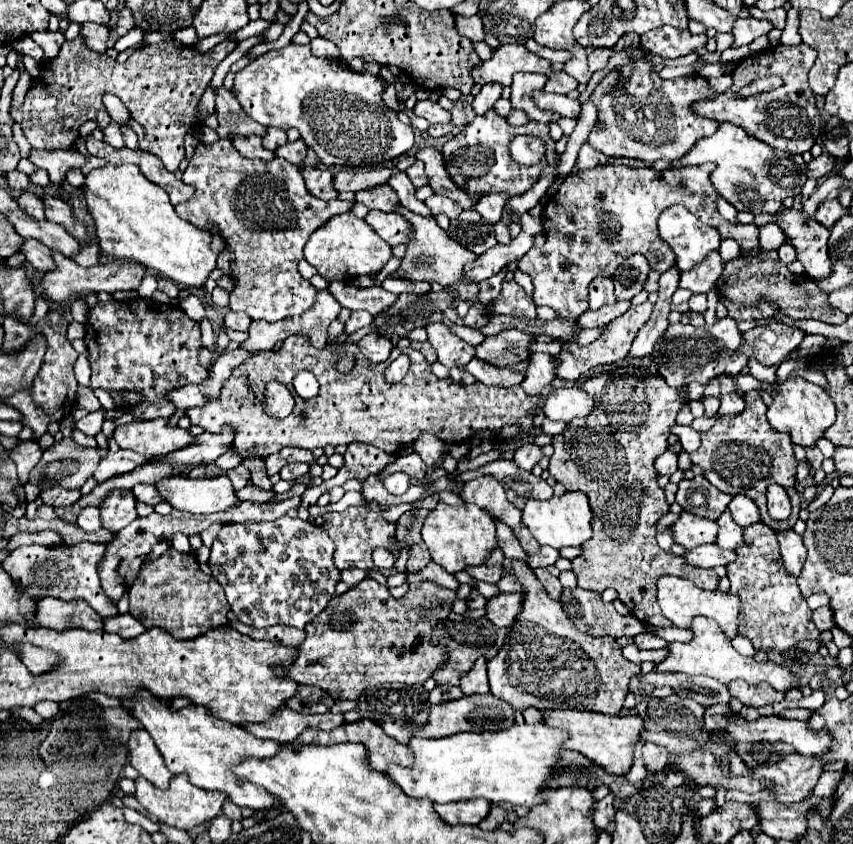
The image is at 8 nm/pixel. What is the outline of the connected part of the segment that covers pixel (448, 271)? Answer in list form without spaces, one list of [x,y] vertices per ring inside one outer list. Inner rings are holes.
[[[399,206],[399,214],[405,216],[415,230],[415,240],[411,242],[411,246],[407,246],[407,254],[401,262],[401,266],[389,274],[391,278],[401,278],[401,280],[413,280],[413,282],[437,282],[443,288],[449,286],[461,286],[463,290],[455,294],[455,300],[465,300],[469,304],[477,304],[477,294],[479,294],[479,284],[469,282],[463,278],[463,266],[467,262],[475,260],[475,254],[471,250],[465,250],[463,246],[459,246],[455,240],[451,240],[435,222],[435,218],[419,218],[419,214],[411,214],[409,210],[403,210],[403,206]]]

